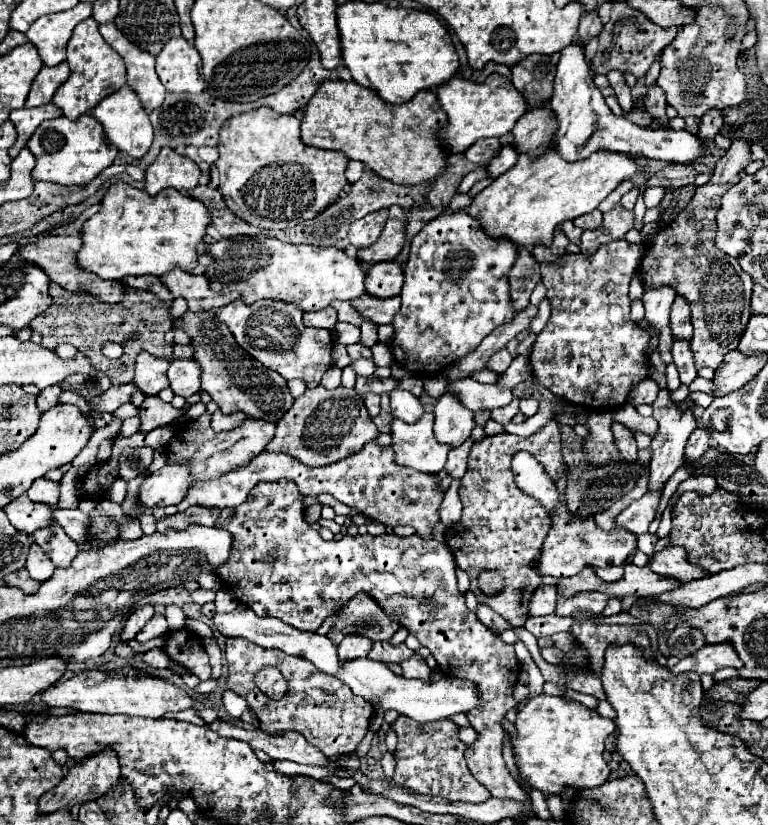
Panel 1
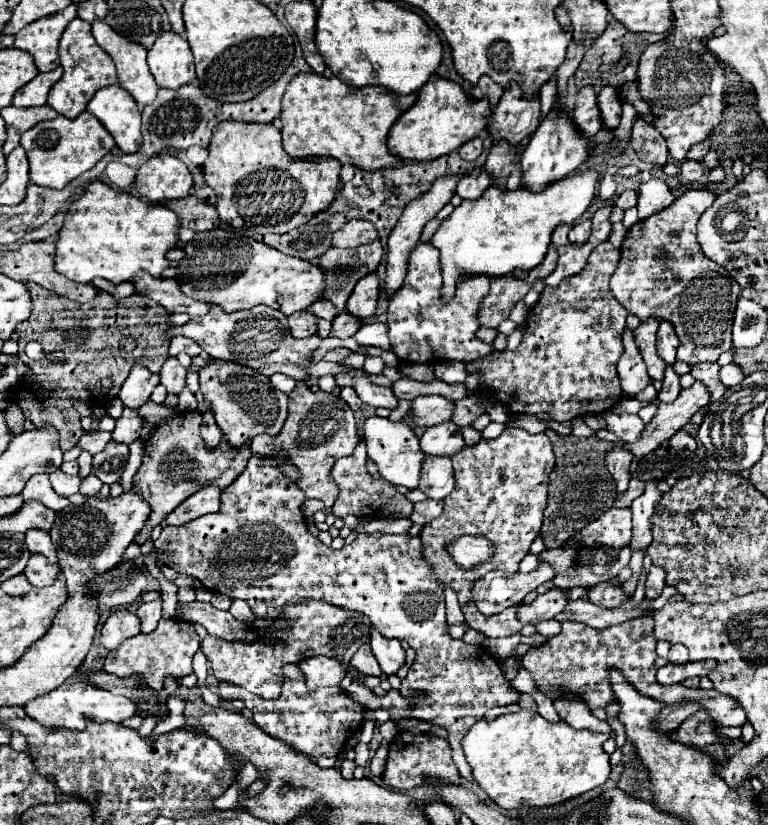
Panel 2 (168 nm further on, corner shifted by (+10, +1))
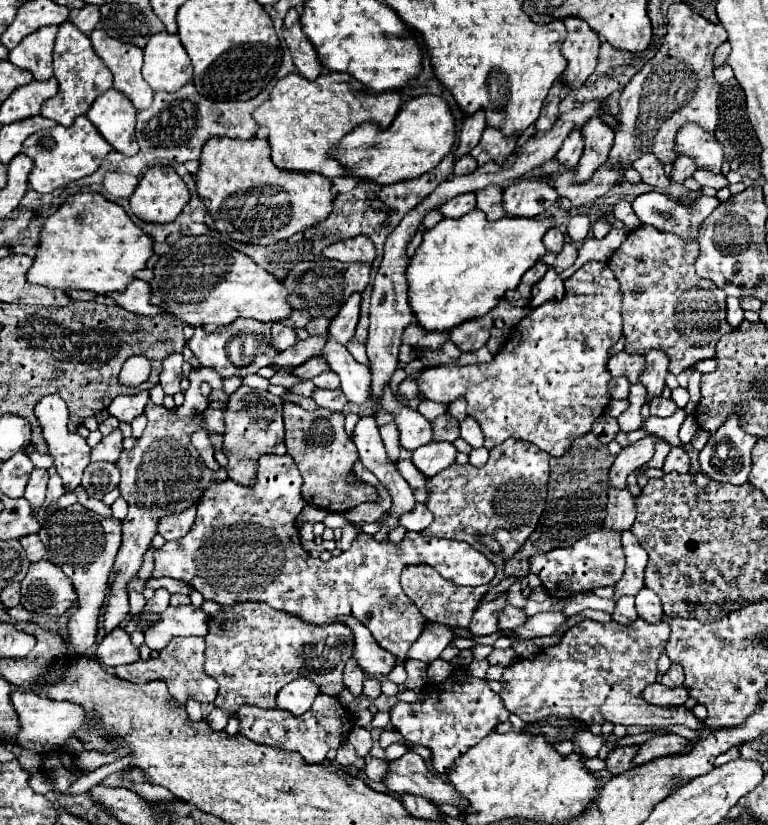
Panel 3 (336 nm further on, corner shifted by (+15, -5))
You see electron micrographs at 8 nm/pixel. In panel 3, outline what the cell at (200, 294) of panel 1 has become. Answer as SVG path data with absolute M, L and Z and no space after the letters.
M131 281L125 291L121 293L111 293L115 303L123 307L125 311L131 313L141 313L141 315L157 315L161 313L159 307L149 303L149 285L145 281Z

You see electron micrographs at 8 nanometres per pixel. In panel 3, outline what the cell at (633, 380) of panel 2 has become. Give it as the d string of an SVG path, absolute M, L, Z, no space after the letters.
M611 379L609 393L613 399L627 399L629 395L629 381L627 379Z

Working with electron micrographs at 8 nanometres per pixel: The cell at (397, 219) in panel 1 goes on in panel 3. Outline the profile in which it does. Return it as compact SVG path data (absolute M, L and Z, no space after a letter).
M329 259L297 263L285 277L287 303L291 309L307 309L311 313L311 323L307 325L307 333L311 337L325 335L329 321L333 319L333 315L337 315L345 299L349 299L349 295L353 293L363 293L363 289L369 285L369 273L371 273L371 265L367 263L341 263Z

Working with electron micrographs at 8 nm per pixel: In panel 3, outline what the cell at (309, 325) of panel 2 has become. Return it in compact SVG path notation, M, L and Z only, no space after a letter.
M273 323L271 327L271 343L277 351L285 351L291 345L297 343L297 335L293 331L293 327L287 327L283 323Z

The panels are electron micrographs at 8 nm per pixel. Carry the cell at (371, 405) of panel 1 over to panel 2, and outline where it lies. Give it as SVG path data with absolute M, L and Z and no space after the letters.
M336 387L334 393L336 393L338 397L342 397L354 411L358 411L358 409L362 407L362 401L360 401L360 397L354 393L352 387Z

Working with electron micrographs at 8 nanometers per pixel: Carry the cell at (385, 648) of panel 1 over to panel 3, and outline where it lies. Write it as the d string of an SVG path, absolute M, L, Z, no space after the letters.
M349 659L349 663L345 665L343 685L353 693L355 699L363 693L363 671L357 667L357 663L353 663L353 659Z

